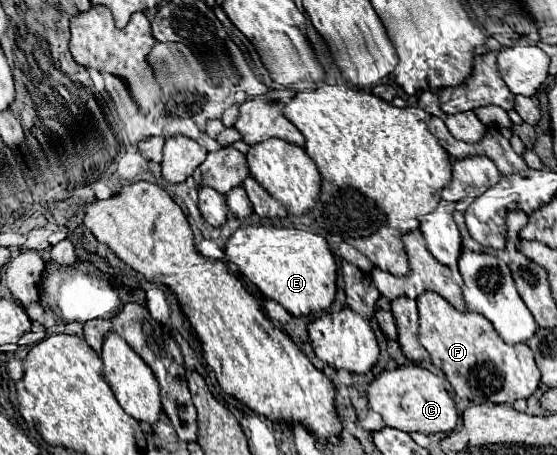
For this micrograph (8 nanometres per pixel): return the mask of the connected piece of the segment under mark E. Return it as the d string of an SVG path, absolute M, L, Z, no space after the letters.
M273 225L239 227L225 245L225 261L235 263L265 297L277 301L291 315L313 315L333 303L337 265L327 239L321 235Z

